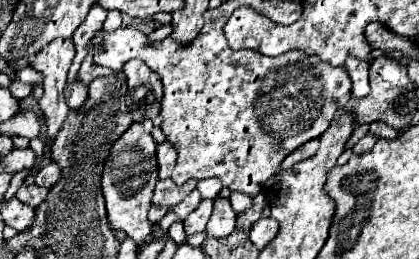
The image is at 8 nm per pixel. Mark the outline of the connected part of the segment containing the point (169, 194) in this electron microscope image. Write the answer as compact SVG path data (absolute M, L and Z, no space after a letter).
M171 178L158 180L154 189L152 203L172 208L176 202L186 198L194 188L196 188L194 180L190 180L190 182L182 184L182 186L177 186Z

